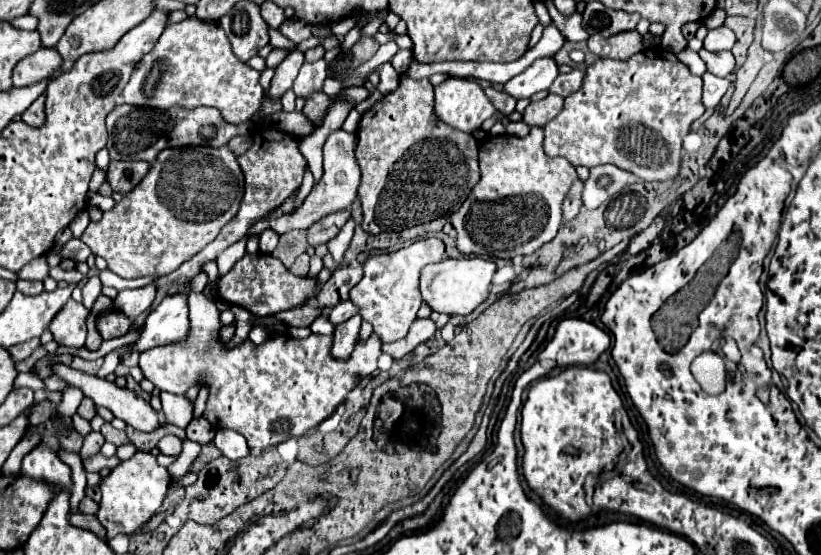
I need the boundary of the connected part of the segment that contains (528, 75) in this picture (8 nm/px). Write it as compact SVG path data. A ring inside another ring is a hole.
M552 57L534 61L526 71L504 83L504 93L514 99L530 99L534 93L548 89L558 75L558 65Z

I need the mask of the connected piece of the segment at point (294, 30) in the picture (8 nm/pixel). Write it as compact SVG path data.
M286 19L284 23L282 23L282 35L284 37L288 37L290 41L294 41L294 43L300 43L300 41L304 41L304 39L308 39L310 35L312 35L312 25L306 25L304 21L300 21L300 19Z

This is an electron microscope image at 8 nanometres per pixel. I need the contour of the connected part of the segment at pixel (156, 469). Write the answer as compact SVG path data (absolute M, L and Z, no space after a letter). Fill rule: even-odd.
M136 451L132 459L122 461L118 467L114 467L100 483L102 501L96 517L108 531L108 539L112 539L118 533L132 535L138 525L146 523L162 505L162 497L166 495L166 489L170 485L172 477L166 467L160 467L156 457L148 451Z

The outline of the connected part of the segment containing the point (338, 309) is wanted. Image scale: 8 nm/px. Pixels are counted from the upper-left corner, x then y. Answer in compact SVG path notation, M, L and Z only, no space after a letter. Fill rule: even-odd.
M344 301L340 305L336 305L330 313L328 313L328 321L332 325L338 325L338 323L344 323L346 319L350 319L352 315L356 315L356 307L350 303L350 301Z

